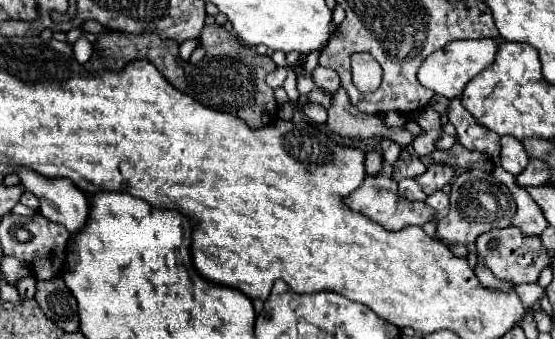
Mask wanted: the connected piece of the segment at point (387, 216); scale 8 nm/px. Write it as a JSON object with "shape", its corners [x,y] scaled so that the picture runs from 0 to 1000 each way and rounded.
{"shape":[[[695,410],[695,440],[688,445],[692,457],[692,481],[688,499],[677,516],[659,516],[659,528],[652,534],[652,546],[627,581],[620,581],[620,605],[627,605],[638,622],[656,628],[659,640],[667,640],[677,658],[688,658],[692,676],[699,681],[721,681],[735,664],[764,664],[771,652],[778,652],[778,622],[775,611],[768,611],[764,599],[753,593],[732,593],[717,575],[717,540],[706,528],[706,487],[717,475],[724,451],[724,434],[703,410]]]}

